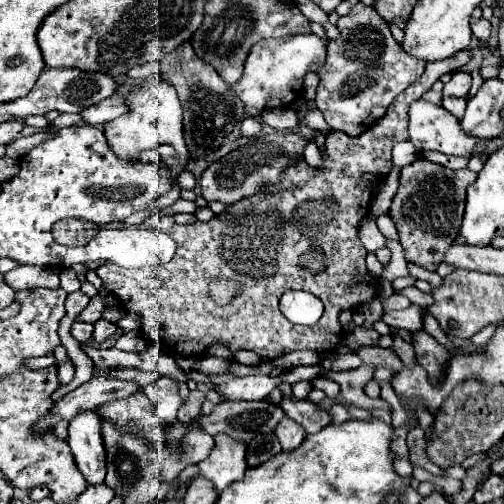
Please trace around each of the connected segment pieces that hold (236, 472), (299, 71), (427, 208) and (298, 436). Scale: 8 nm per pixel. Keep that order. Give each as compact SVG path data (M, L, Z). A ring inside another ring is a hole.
M214 438L216 446L212 448L210 456L198 464L200 476L210 480L220 494L224 488L228 488L232 482L240 480L246 472L246 462L244 462L244 450L246 444L242 442L232 442L232 438Z
M316 34L284 36L274 40L260 40L252 46L242 78L232 84L232 92L242 100L248 116L260 116L262 110L286 108L302 96L302 82L308 70L320 70L326 60L326 44Z
M418 158L400 172L400 186L390 206L390 216L398 228L400 244L408 262L416 262L426 270L436 270L444 250L456 240L464 216L466 188L476 180L476 172L450 170L426 158Z
M284 416L284 418L280 420L280 424L276 426L276 436L278 436L280 444L282 444L282 450L296 450L296 448L302 444L302 440L306 438L304 428L302 428L300 424L292 422L292 420L286 418L286 416Z

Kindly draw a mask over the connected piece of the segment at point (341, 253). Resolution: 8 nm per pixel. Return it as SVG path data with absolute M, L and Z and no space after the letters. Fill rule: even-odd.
M460 50L458 54L446 60L434 60L426 64L424 74L408 86L402 94L394 98L388 106L388 112L380 122L376 122L364 134L352 138L344 132L330 132L326 138L326 156L324 156L324 170L312 168L306 162L296 164L284 172L284 180L278 182L274 188L268 188L252 198L244 198L230 206L228 212L214 216L210 222L194 222L194 224L174 224L168 234L176 242L176 254L168 264L160 266L146 266L140 270L122 268L118 264L106 262L96 270L102 278L104 288L112 292L122 306L130 312L140 316L141 333L151 342L160 341L168 344L172 354L206 354L214 344L226 344L230 356L226 362L234 360L238 350L252 350L262 358L278 358L284 352L292 350L314 350L320 354L336 352L342 342L342 324L338 322L338 314L346 308L356 308L362 302L370 300L376 294L378 280L372 278L366 270L366 248L358 238L358 224L368 214L374 190L378 180L392 170L392 146L396 142L408 140L408 108L412 102L420 100L424 92L432 88L432 84L446 72L454 72L470 60L470 50ZM212 278L230 278L238 280L240 294L234 296L226 306L216 304L210 294L208 286ZM288 290L304 290L312 292L324 302L324 314L314 326L296 326L288 322L278 310L280 296Z

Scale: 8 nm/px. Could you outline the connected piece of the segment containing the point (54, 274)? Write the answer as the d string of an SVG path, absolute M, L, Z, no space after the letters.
M21 265L4 274L5 282L15 291L37 287L57 289L60 268Z

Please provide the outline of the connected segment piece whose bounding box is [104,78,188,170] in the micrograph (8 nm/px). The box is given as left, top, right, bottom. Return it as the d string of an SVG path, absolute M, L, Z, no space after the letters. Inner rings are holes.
M152 78L152 82L134 86L126 98L128 98L126 100L128 112L104 124L108 146L116 154L116 158L134 164L140 162L140 154L144 150L152 150L158 144L172 144L178 154L176 164L186 170L188 150L182 136L182 106L176 96L176 90L162 78Z

